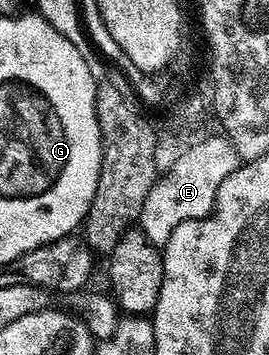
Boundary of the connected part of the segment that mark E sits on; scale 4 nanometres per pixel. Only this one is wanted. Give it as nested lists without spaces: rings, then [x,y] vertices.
[[[221,134],[205,136],[200,145],[178,159],[177,163],[160,175],[145,198],[138,225],[143,234],[157,247],[167,245],[169,236],[186,220],[201,219],[215,209],[216,194],[221,184],[241,165],[236,149]]]

